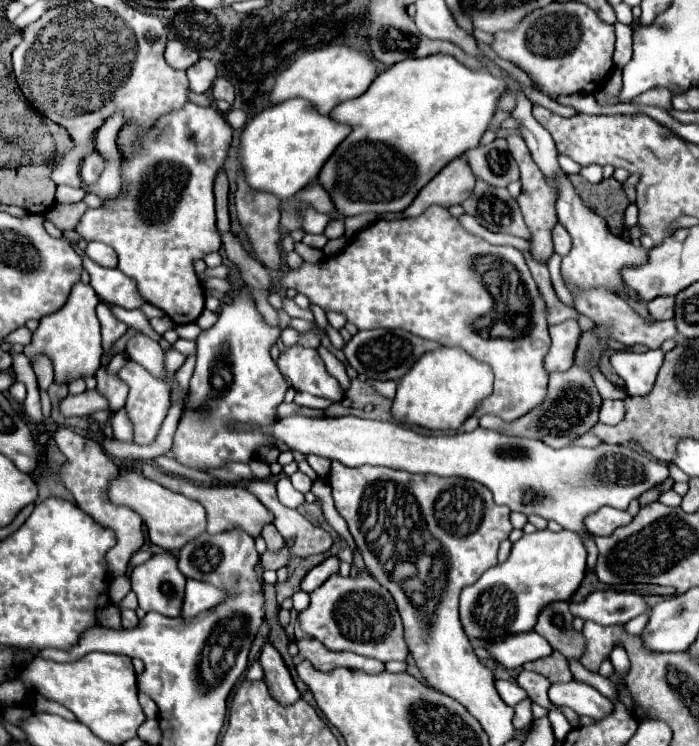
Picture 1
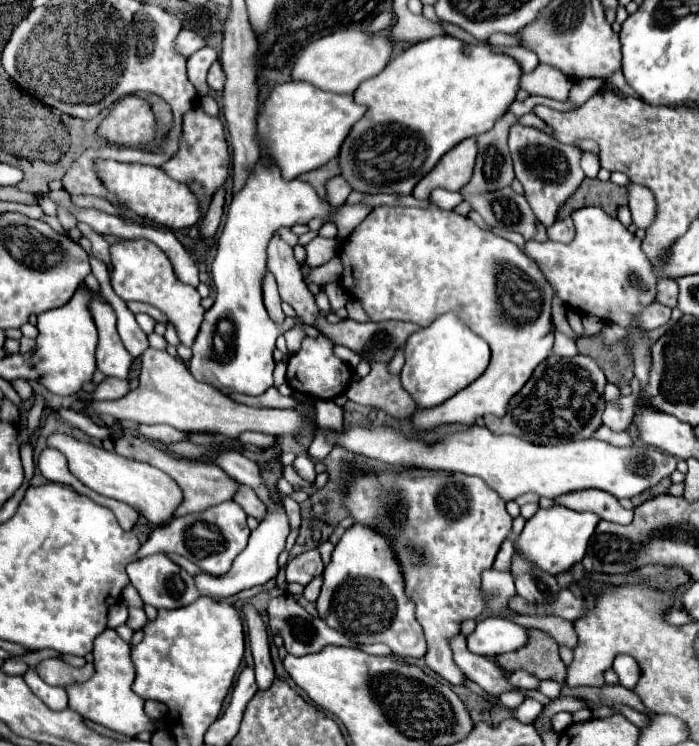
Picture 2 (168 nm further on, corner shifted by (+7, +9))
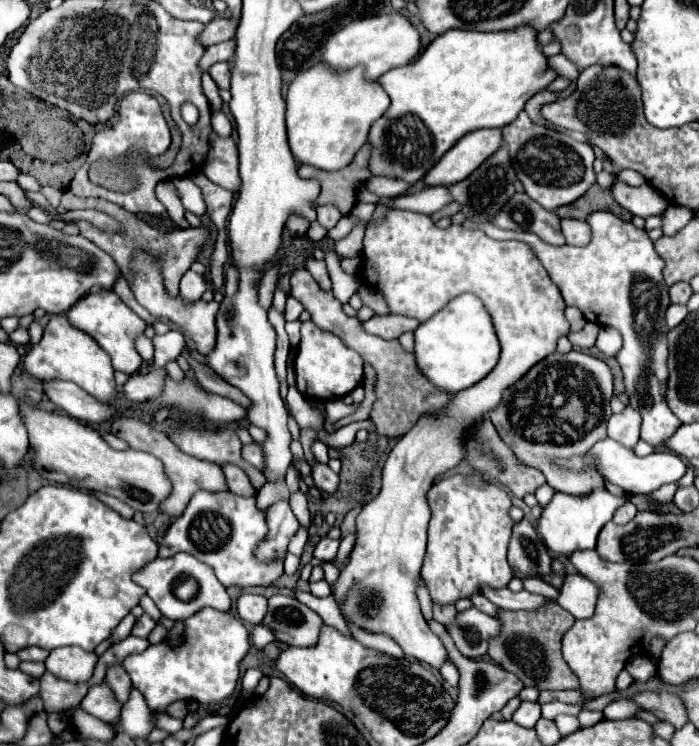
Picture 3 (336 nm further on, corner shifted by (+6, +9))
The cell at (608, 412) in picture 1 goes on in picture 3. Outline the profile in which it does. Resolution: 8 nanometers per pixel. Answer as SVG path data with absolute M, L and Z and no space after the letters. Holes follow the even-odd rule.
M630 405L622 413L616 413L608 421L608 437L622 443L624 447L632 449L638 441L640 433L640 415Z

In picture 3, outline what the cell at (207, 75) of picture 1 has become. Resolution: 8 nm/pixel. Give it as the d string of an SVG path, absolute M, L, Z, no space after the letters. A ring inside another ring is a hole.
M226 41L226 43L210 45L210 47L206 49L206 53L202 55L200 63L198 63L198 65L200 65L200 69L202 69L202 71L208 71L208 69L210 69L214 63L230 59L230 55L234 55L234 49L236 49L234 41Z

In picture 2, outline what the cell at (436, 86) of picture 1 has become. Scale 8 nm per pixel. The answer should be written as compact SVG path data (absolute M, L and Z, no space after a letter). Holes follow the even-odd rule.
M439 35L409 47L401 55L393 57L379 75L363 81L353 93L355 101L367 105L369 111L353 127L341 147L341 175L361 193L409 195L449 149L467 137L489 131L499 115L507 113L519 91L521 75L521 65L509 55L495 53L491 45L469 45L457 37Z

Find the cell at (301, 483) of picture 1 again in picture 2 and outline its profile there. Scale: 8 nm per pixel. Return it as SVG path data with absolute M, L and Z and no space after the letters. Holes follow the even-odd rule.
M297 455L297 459L295 459L293 467L295 467L295 471L297 471L305 481L315 483L317 473L315 473L315 465L313 465L313 461L311 461L311 457L309 457L309 455Z

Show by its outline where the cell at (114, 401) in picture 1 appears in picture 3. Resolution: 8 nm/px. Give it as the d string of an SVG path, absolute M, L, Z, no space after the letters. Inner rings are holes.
M114 291L86 295L72 309L68 309L66 315L70 323L74 323L74 327L80 327L98 341L98 345L110 355L112 367L116 371L122 371L126 375L138 371L138 367L142 365L142 357L134 349L134 337L146 329L146 321L142 321L128 305L124 305Z

